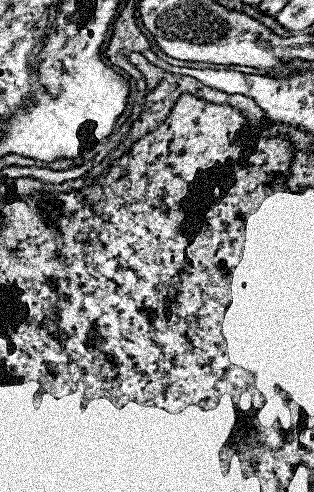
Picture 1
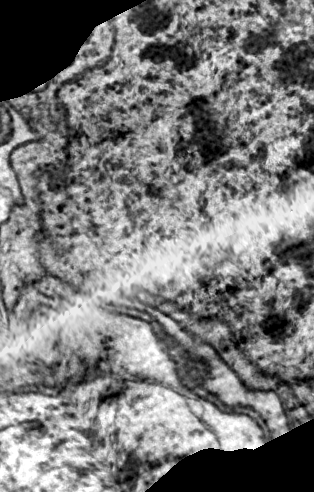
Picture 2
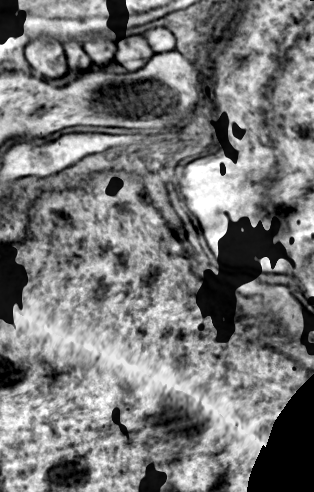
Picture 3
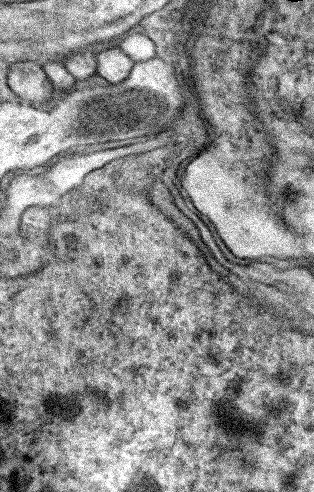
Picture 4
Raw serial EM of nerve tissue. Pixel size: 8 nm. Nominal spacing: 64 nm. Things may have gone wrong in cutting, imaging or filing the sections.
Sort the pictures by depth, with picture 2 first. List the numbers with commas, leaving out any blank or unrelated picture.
2, 4, 3, 1

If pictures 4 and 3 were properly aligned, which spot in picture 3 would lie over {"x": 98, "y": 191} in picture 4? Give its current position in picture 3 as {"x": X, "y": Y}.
{"x": 94, "y": 174}

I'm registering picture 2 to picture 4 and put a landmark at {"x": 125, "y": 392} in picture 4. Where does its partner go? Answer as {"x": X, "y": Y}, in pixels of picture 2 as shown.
{"x": 216, "y": 177}

